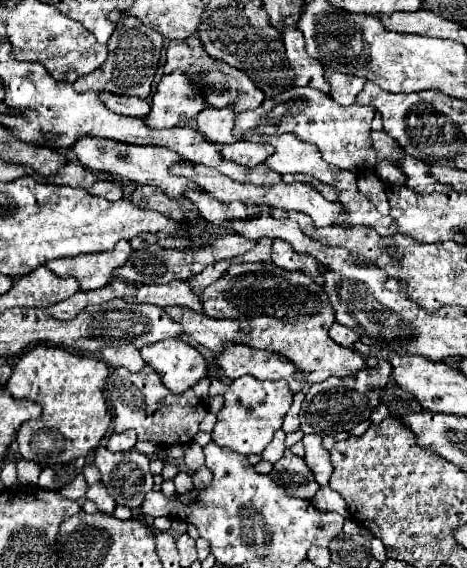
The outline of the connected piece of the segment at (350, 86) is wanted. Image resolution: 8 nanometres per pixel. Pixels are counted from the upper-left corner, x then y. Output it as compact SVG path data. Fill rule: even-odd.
M325 68L325 80L331 86L329 96L339 104L339 106L351 106L355 104L355 96L361 92L365 86L365 78L359 76L349 76L331 68Z

